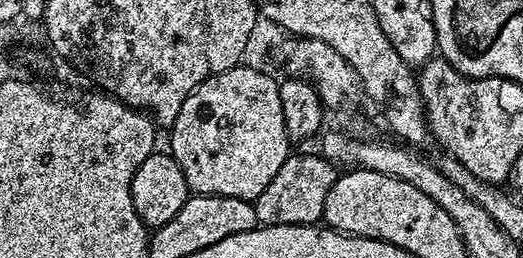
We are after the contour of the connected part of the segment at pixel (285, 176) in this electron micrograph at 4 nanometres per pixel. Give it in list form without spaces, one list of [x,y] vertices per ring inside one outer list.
[[[313,153],[313,155],[289,154],[282,169],[278,169],[274,181],[270,181],[270,185],[266,185],[266,189],[262,189],[260,196],[254,200],[257,224],[261,227],[306,227],[319,224],[324,217],[326,193],[330,193],[337,174],[337,164],[331,163],[319,153]]]

